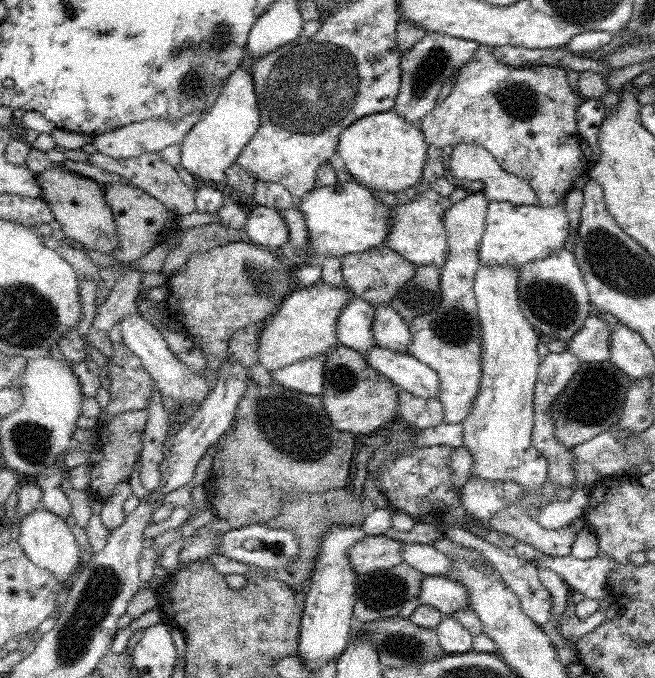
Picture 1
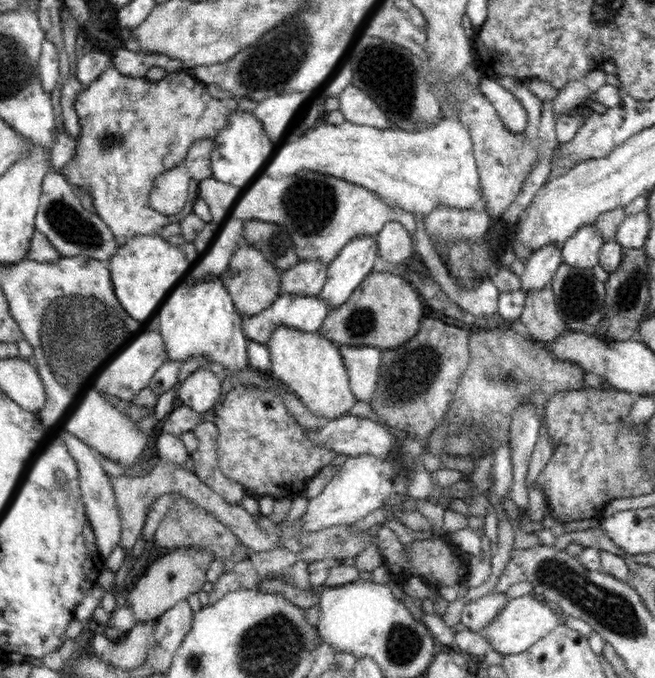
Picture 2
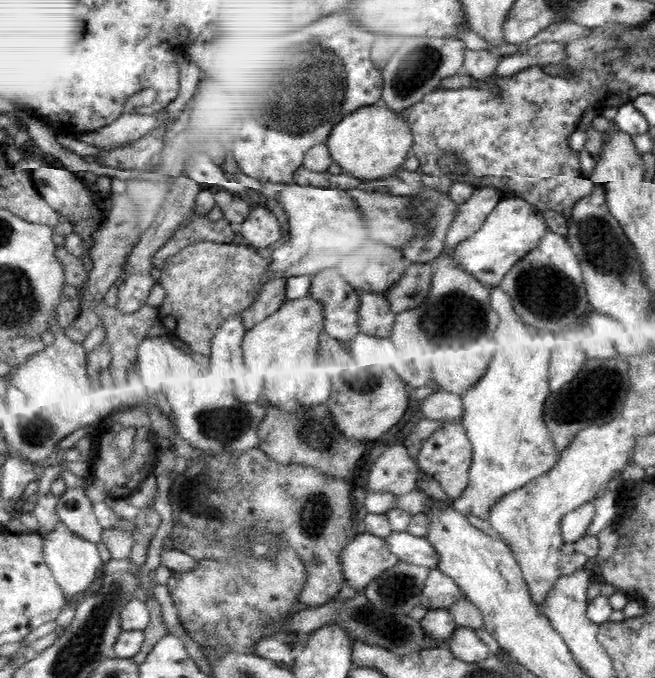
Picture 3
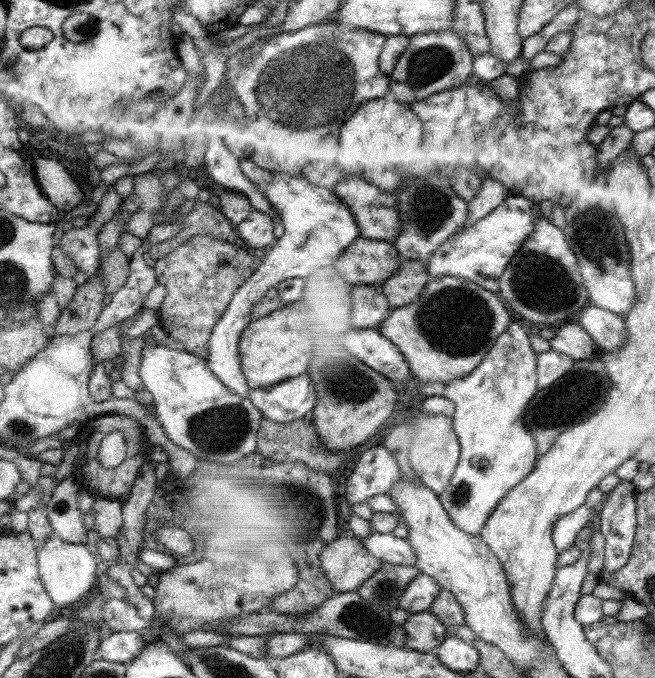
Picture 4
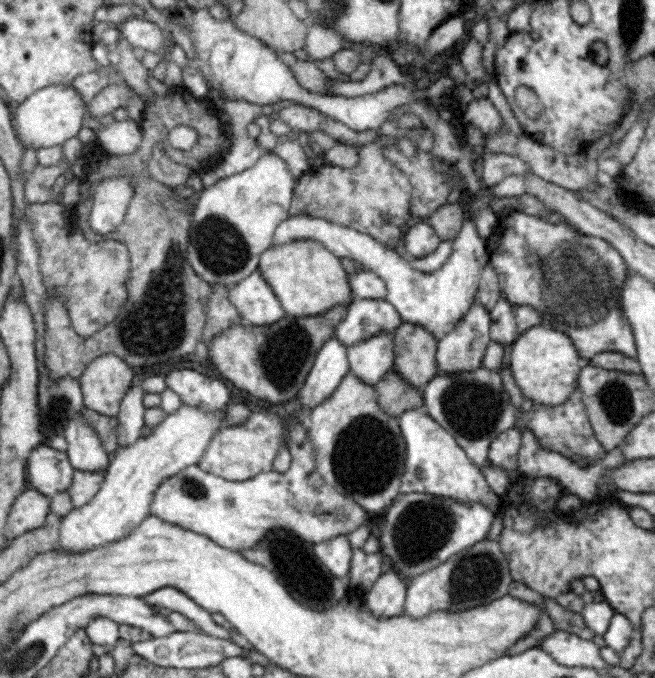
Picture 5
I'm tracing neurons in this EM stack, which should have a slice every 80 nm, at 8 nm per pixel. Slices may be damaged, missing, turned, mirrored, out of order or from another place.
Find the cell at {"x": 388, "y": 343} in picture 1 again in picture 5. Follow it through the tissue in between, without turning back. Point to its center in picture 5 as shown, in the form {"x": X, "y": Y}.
{"x": 370, "y": 361}

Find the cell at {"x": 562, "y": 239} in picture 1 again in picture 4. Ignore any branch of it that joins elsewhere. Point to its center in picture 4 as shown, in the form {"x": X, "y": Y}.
{"x": 481, "y": 254}

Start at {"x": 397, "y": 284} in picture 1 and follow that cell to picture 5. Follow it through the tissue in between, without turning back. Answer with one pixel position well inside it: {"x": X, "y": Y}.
{"x": 413, "y": 356}

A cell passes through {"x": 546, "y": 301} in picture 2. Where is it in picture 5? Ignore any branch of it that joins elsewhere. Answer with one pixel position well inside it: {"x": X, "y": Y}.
{"x": 106, "y": 381}

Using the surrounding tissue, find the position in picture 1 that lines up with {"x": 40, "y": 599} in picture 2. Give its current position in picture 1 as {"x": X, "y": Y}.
{"x": 46, "y": 76}

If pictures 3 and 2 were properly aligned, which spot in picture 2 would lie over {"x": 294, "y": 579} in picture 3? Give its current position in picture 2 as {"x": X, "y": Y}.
{"x": 561, "y": 399}

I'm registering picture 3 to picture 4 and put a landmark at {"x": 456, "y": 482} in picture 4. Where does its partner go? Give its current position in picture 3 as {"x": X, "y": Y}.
{"x": 466, "y": 480}

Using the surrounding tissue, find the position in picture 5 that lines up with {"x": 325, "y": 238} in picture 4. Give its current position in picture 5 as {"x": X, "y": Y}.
{"x": 427, "y": 316}

